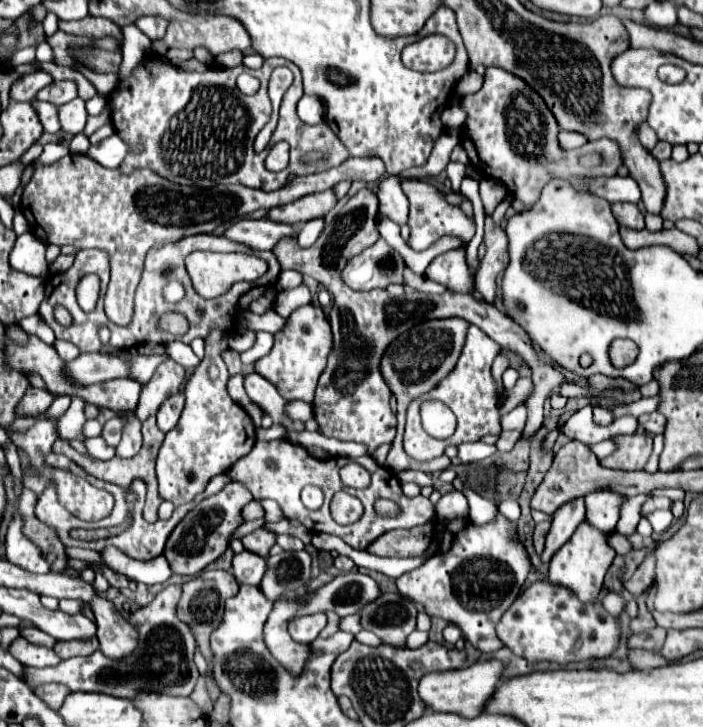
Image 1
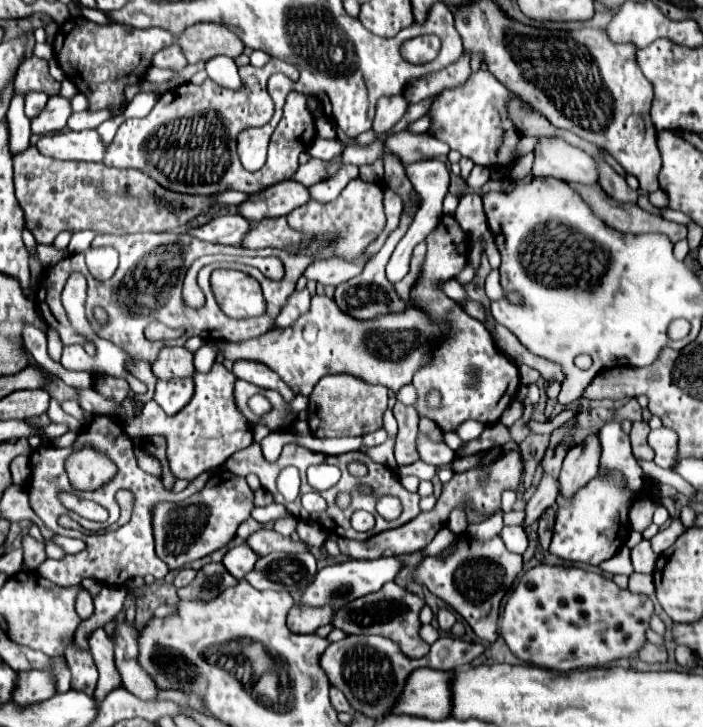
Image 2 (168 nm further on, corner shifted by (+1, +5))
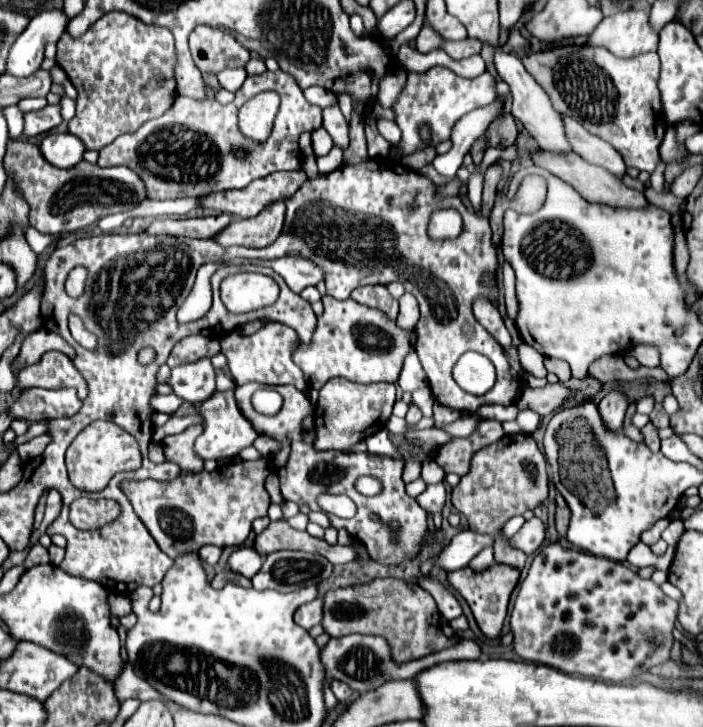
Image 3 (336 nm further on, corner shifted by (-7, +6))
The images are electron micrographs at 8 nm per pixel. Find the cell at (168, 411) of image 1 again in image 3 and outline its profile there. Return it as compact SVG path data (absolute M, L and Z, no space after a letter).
M208 358L192 362L192 364L176 366L176 368L172 368L172 374L166 384L184 402L198 404L198 402L208 400L216 390L214 368Z

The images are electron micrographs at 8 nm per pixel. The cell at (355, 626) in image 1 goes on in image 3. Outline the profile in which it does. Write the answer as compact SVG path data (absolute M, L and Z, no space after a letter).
M316 598L304 606L300 606L294 614L294 622L306 630L322 622L322 598Z

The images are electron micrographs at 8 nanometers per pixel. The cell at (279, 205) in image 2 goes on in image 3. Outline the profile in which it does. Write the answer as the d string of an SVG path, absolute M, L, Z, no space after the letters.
M304 170L274 172L262 180L254 180L254 184L242 190L226 190L210 194L202 200L202 208L216 208L232 216L252 218L258 216L258 212L262 212L266 204L288 200L306 180L308 178Z

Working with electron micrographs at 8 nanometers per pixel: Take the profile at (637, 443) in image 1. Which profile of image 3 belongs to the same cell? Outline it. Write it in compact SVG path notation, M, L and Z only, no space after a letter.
M648 422L644 428L642 428L642 434L644 434L644 442L646 446L652 450L652 452L660 452L660 438L658 438L658 430L652 422Z

